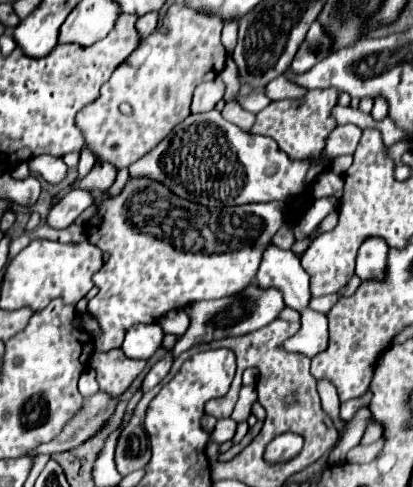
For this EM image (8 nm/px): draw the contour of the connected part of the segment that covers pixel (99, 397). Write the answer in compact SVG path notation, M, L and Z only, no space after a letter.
M98 391L92 397L84 397L84 409L80 409L80 413L76 413L76 417L72 417L72 421L64 425L62 433L58 433L50 443L44 443L28 451L28 455L40 455L40 453L54 455L80 447L84 441L94 437L106 425L106 421L114 415L116 405L118 399L108 397L108 393L102 391Z

